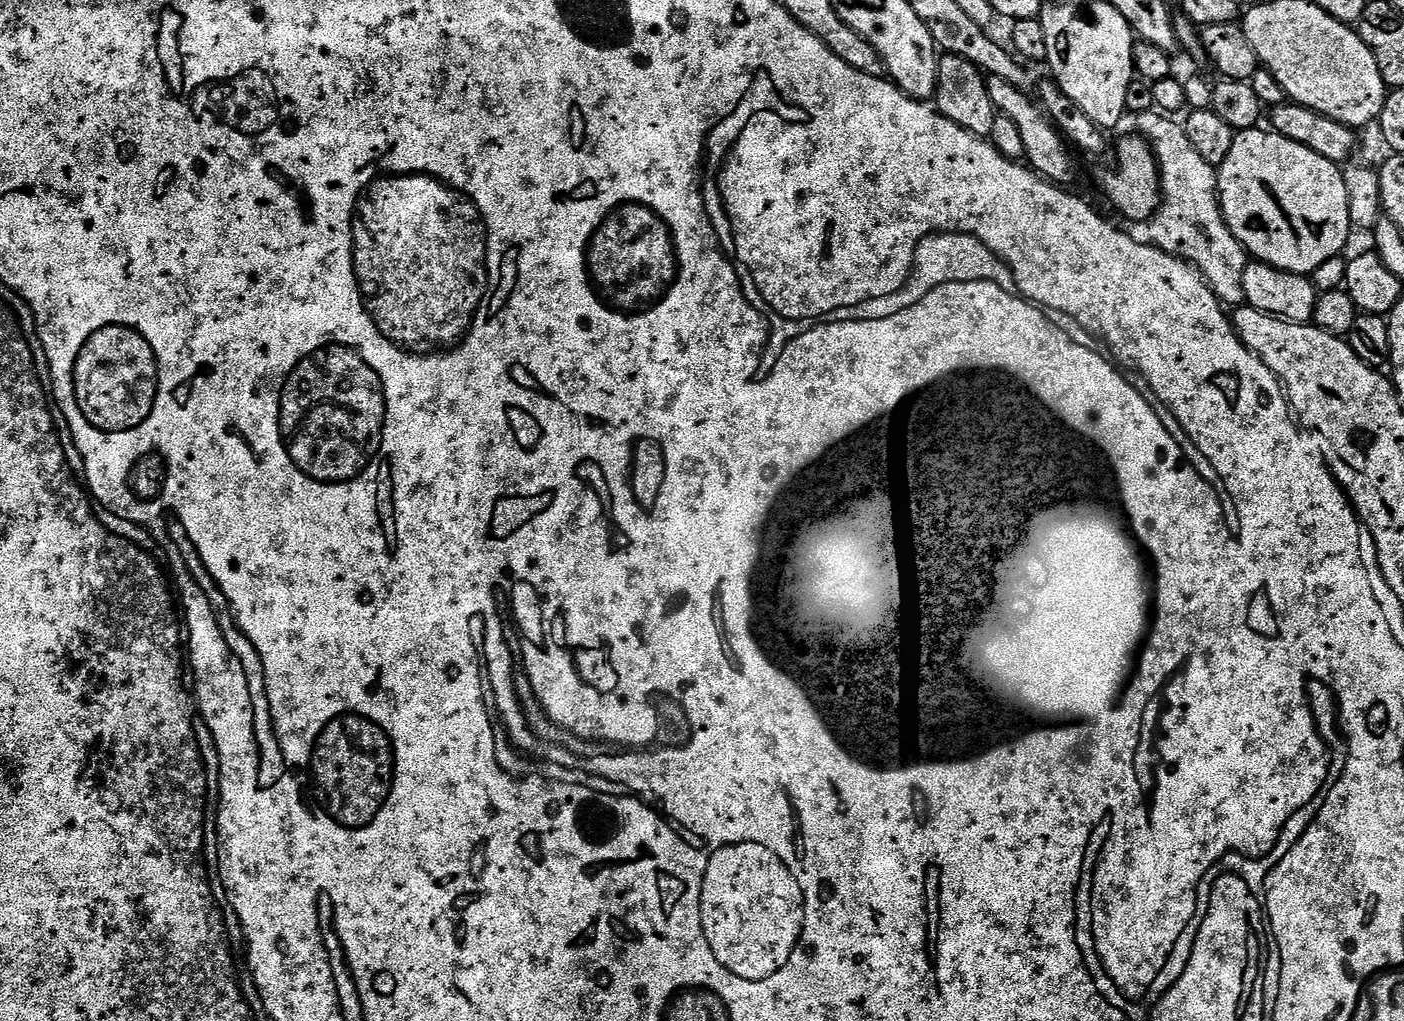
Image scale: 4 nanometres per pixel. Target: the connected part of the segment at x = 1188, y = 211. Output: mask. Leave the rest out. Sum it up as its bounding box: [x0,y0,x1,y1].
[1135,110,1250,305]

